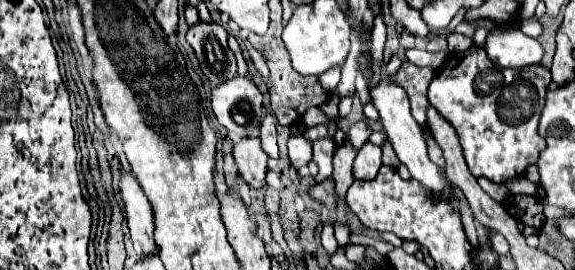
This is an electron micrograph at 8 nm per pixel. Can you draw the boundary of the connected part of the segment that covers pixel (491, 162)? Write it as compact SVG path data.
M471 46L467 52L451 52L447 62L437 70L435 78L429 86L429 102L431 106L455 128L459 142L463 146L463 156L473 176L485 176L491 182L503 184L511 178L523 176L527 166L535 164L539 152L545 148L545 140L537 134L539 116L543 110L541 94L545 100L547 86L551 82L551 74L545 66L527 66L519 70L495 66L483 48Z

